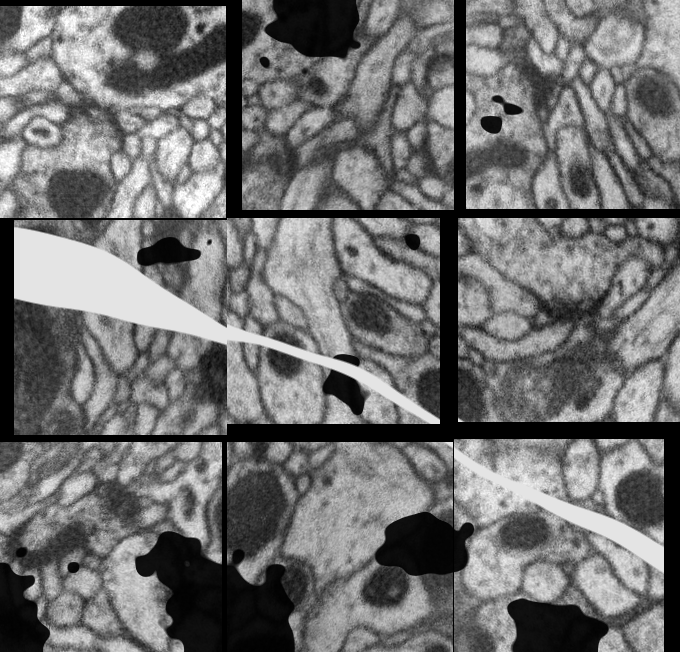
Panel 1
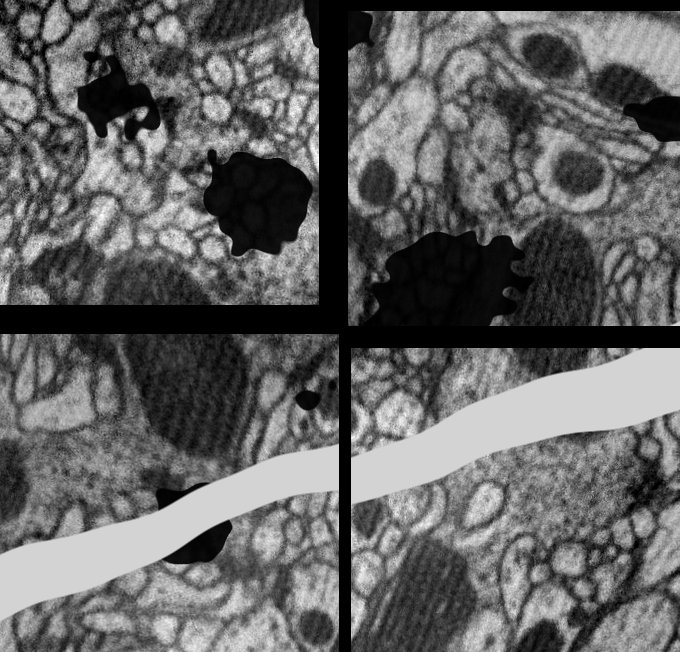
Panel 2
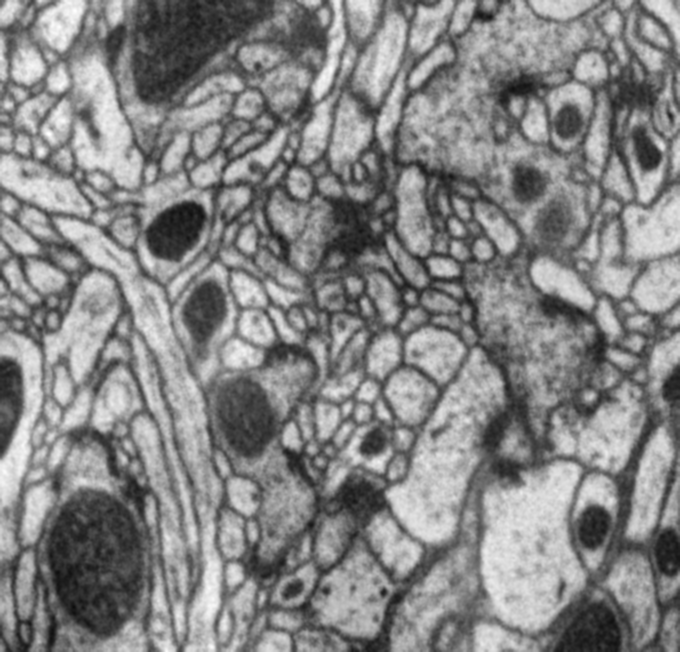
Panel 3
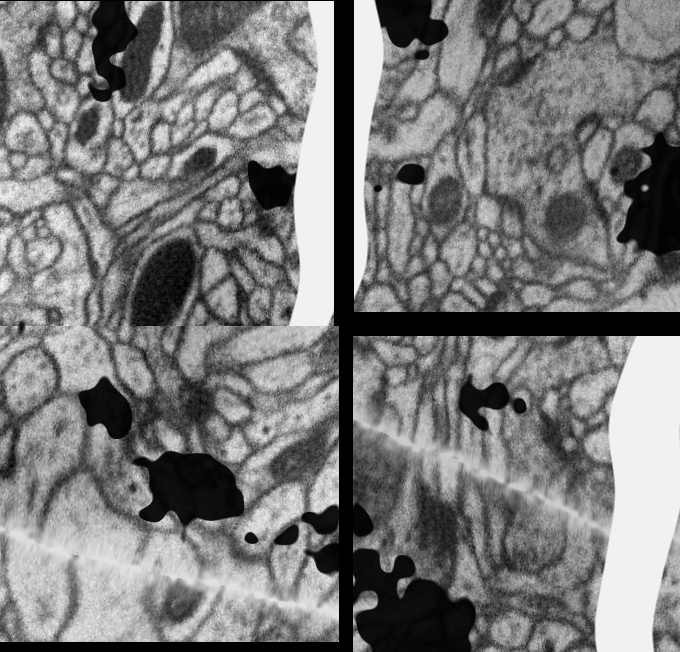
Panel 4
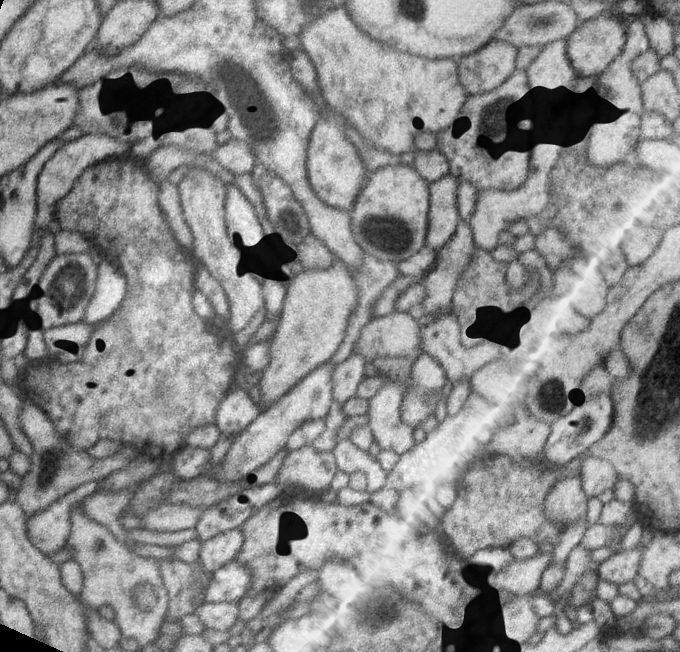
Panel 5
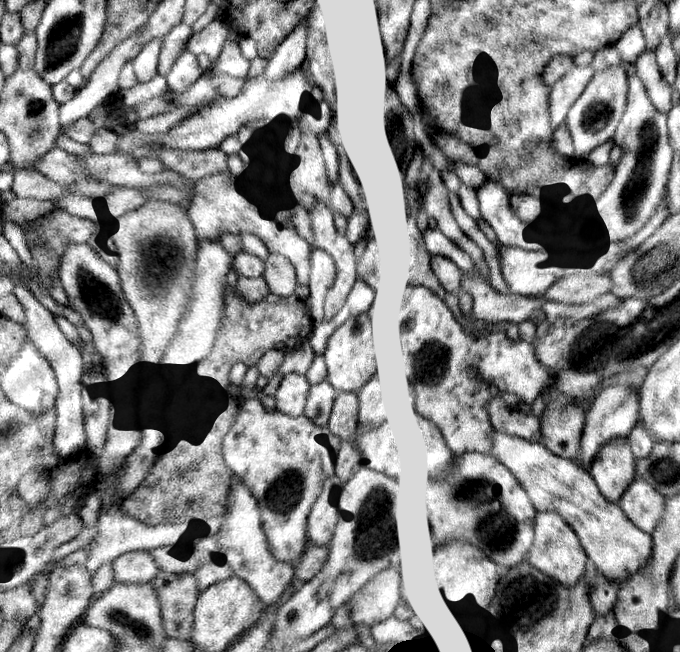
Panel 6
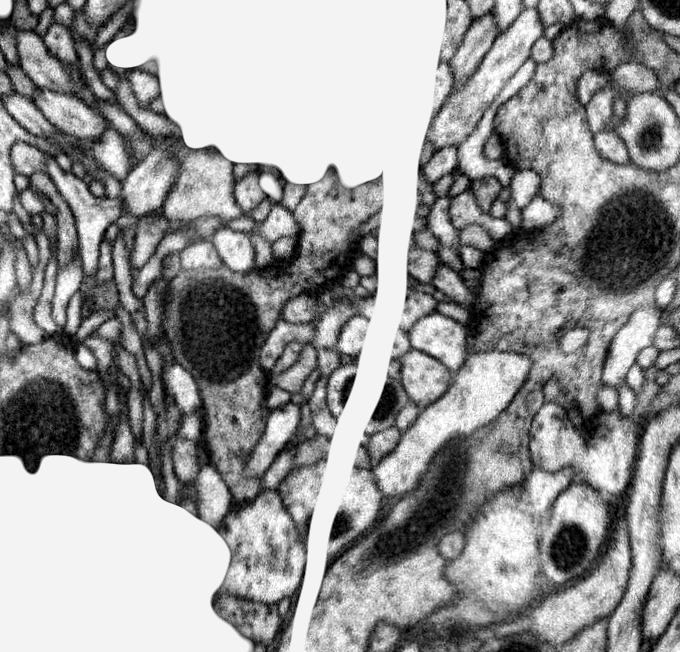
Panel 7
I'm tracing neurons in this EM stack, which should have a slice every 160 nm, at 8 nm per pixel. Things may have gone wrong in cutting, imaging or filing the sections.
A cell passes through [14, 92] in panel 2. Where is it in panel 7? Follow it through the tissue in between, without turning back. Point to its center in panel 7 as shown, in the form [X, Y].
[68, 115]

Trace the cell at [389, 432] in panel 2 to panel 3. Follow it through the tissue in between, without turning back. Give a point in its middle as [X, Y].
[440, 353]

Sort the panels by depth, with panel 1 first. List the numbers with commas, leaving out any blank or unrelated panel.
1, 5, 6, 4, 3, 7, 2

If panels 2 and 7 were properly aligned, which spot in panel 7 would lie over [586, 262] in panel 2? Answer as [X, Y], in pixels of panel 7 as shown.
[675, 227]

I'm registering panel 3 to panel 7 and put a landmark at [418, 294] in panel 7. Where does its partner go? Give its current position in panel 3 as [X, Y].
[402, 314]

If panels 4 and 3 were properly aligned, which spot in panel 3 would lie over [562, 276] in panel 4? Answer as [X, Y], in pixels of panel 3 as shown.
[539, 243]

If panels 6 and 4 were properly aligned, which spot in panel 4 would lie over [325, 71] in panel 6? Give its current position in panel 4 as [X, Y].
[426, 138]

